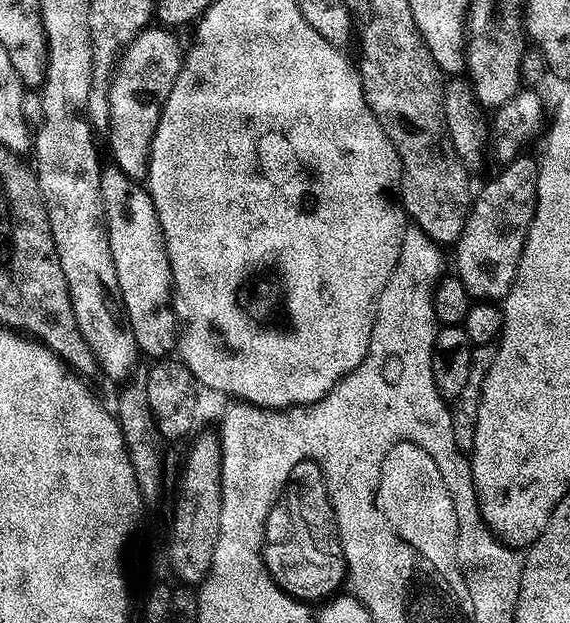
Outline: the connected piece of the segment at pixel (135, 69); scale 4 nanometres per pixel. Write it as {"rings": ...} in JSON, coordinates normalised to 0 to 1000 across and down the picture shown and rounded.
{"rings":[[[260,43],[242,55],[211,85],[195,119],[195,138],[188,148],[193,181],[188,201],[195,207],[195,254],[226,287],[256,292],[265,260],[265,231],[282,191],[282,178],[304,146],[304,133],[321,106],[323,80],[293,43]]]}

